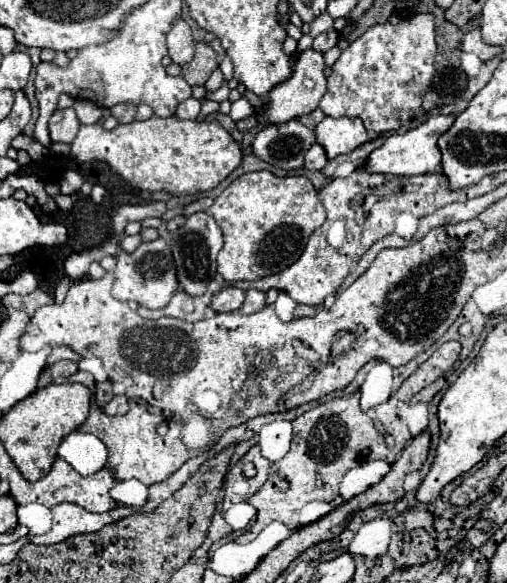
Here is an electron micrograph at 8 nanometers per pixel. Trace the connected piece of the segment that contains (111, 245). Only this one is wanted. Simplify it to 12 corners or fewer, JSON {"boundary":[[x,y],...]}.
{"boundary":[[109,238],[69,256],[79,278],[85,256],[117,258],[113,296],[163,308],[179,286],[171,246],[163,238],[125,254]]}

